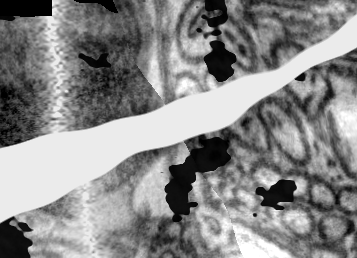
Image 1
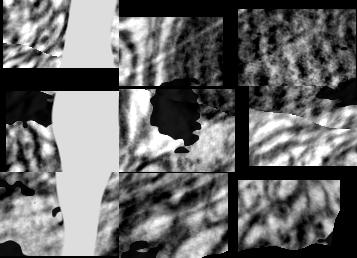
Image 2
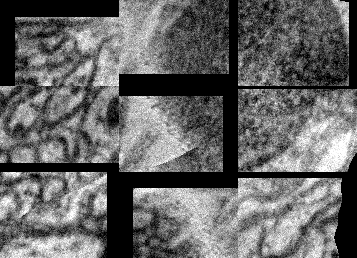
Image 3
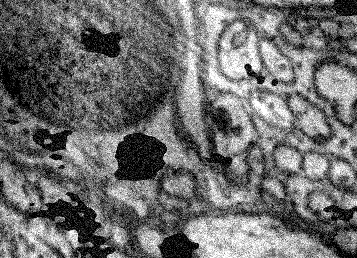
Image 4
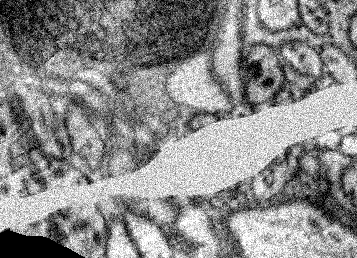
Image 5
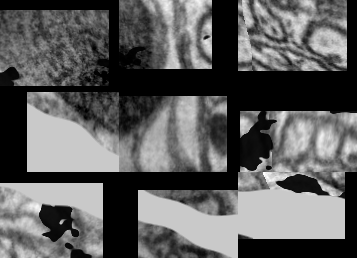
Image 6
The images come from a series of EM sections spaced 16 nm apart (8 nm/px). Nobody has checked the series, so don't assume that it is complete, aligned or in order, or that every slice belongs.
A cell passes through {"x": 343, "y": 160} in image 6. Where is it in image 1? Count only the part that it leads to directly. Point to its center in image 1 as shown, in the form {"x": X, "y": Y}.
{"x": 324, "y": 197}

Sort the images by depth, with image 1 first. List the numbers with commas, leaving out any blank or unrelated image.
1, 5, 2, 4, 3, 6

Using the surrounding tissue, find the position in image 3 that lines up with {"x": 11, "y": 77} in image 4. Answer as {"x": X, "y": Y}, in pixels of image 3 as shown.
{"x": 296, "y": 119}

